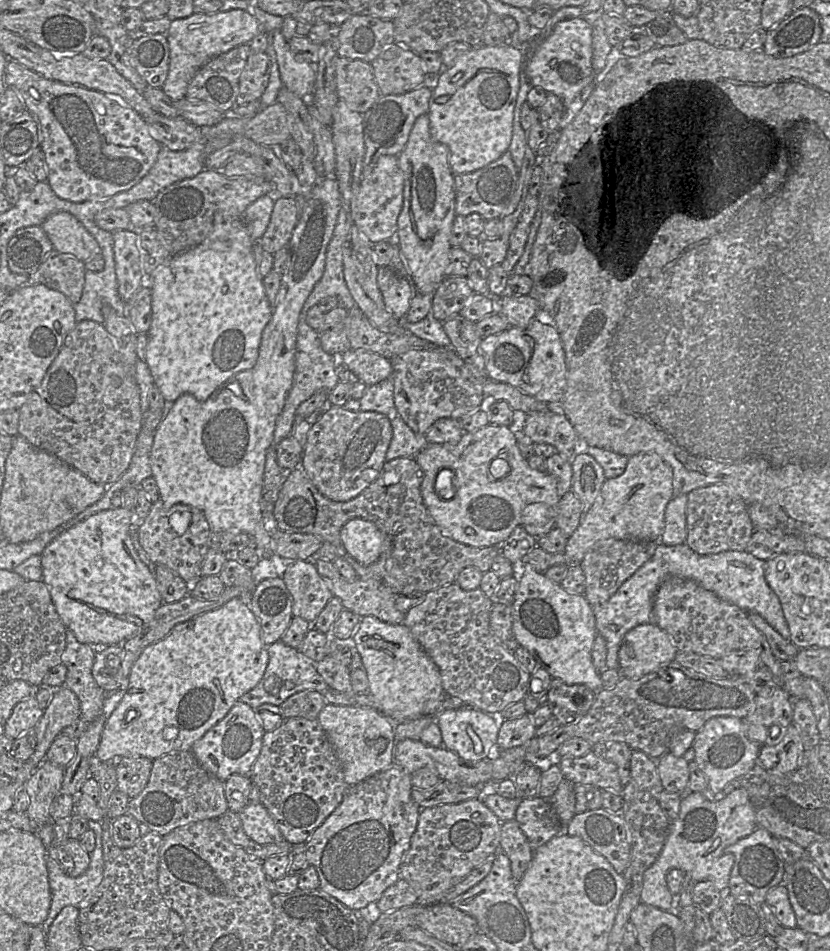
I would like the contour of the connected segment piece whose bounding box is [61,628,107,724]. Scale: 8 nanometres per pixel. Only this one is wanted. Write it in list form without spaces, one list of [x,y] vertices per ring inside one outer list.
[[[66,628],[66,647],[62,653],[62,663],[67,668],[63,686],[69,688],[80,702],[80,718],[90,724],[103,715],[106,692],[97,684],[92,667],[95,650],[89,644],[78,642],[74,633]]]

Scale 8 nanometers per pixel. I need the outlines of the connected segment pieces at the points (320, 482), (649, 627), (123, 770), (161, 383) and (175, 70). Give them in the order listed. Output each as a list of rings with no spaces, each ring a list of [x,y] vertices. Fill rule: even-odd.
[[[327,406],[308,432],[301,467],[322,495],[336,502],[346,502],[379,476],[391,439],[392,424],[384,414]]]
[[[653,622],[628,631],[618,651],[622,677],[639,679],[674,660],[678,649],[671,637]]]
[[[142,756],[122,757],[114,764],[117,789],[130,799],[140,794],[149,781],[153,760]]]
[[[232,243],[229,251],[216,251],[199,244],[172,255],[146,280],[151,289],[152,321],[147,332],[145,362],[167,403],[174,403],[184,393],[206,401],[231,376],[256,364],[262,332],[271,319],[273,307],[266,298],[263,278],[256,271],[252,249]]]
[[[243,9],[213,13],[196,13],[171,22],[165,34],[169,44],[169,71],[162,90],[172,100],[186,96],[187,88],[197,71],[212,58],[248,43],[261,31],[258,19]]]

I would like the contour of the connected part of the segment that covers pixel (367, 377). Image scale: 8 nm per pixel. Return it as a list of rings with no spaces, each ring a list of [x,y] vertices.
[[[347,349],[338,356],[338,360],[367,386],[377,384],[392,376],[391,361],[371,351]]]

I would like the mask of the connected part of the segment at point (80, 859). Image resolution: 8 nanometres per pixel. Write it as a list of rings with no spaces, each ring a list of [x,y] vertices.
[[[68,838],[57,846],[50,846],[48,855],[72,878],[82,875],[90,864],[90,854],[77,839]]]

